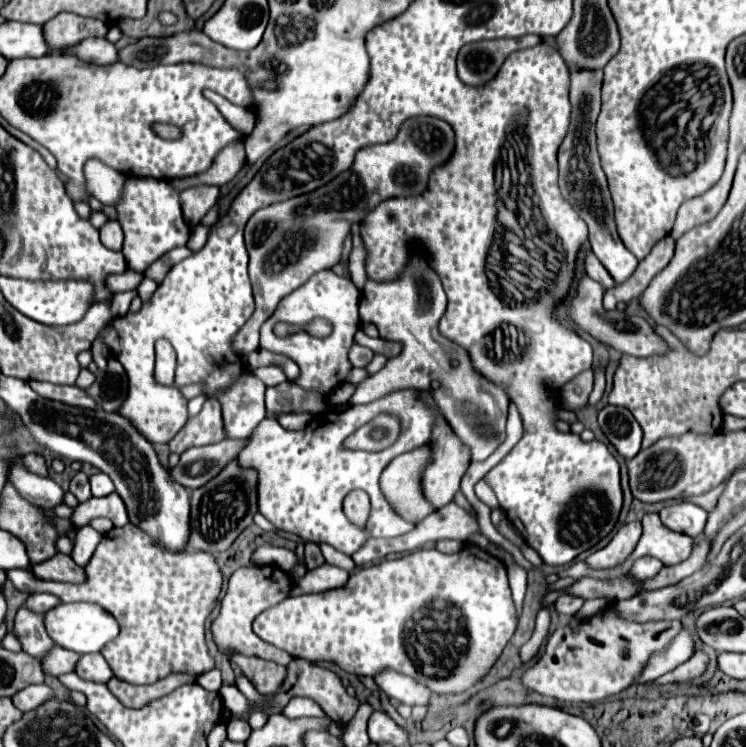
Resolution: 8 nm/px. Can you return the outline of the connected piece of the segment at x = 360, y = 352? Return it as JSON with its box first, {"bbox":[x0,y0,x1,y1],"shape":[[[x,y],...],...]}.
{"bbox":[350,344,374,368],"shape":[[[354,344],[352,350],[350,350],[350,360],[356,368],[366,366],[372,360],[372,356],[374,356],[374,352],[370,348],[364,348],[364,346],[358,346],[358,344]]]}

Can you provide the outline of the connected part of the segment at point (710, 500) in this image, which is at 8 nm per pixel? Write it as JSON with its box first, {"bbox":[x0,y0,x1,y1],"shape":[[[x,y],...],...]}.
{"bbox":[682,480,728,512],"shape":[[[724,480],[718,488],[714,488],[714,490],[710,490],[708,494],[702,494],[702,496],[692,496],[692,498],[682,498],[682,500],[688,500],[688,502],[694,502],[694,504],[698,504],[698,506],[702,506],[704,510],[708,510],[708,512],[712,512],[714,508],[716,508],[716,504],[718,504],[718,498],[720,498],[720,494],[724,492],[724,486],[726,486],[726,482],[728,480]]]}

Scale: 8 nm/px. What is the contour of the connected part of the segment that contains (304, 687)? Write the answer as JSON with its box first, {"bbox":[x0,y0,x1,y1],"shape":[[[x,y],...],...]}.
{"bbox":[250,658,358,724],"shape":[[[294,658],[286,666],[286,678],[284,678],[284,682],[278,686],[276,692],[268,694],[270,706],[264,708],[264,706],[258,706],[256,702],[250,702],[250,710],[252,712],[262,712],[266,716],[280,714],[292,696],[306,696],[306,698],[316,700],[320,704],[320,708],[326,712],[326,716],[330,716],[338,724],[346,724],[354,716],[354,712],[358,710],[358,700],[346,694],[346,688],[342,686],[342,680],[340,680],[340,676],[336,672],[332,672],[332,670],[328,670],[328,668],[324,668],[324,666],[316,664],[316,662],[304,660],[304,658]]]}

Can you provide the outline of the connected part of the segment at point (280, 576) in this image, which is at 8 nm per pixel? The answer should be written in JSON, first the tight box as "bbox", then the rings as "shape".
{"bbox":[212,568,292,666],"shape":[[[240,568],[236,570],[230,580],[228,580],[228,592],[222,600],[220,606],[220,614],[218,618],[212,622],[212,632],[214,632],[214,640],[218,644],[218,648],[226,654],[228,648],[234,648],[246,656],[258,656],[264,660],[272,660],[276,664],[286,666],[288,660],[292,660],[292,656],[288,652],[282,652],[280,648],[264,642],[262,638],[258,638],[252,632],[252,622],[254,618],[264,612],[266,608],[278,604],[280,600],[284,600],[288,596],[288,590],[292,586],[292,580],[286,572],[280,572],[276,568]]]}

